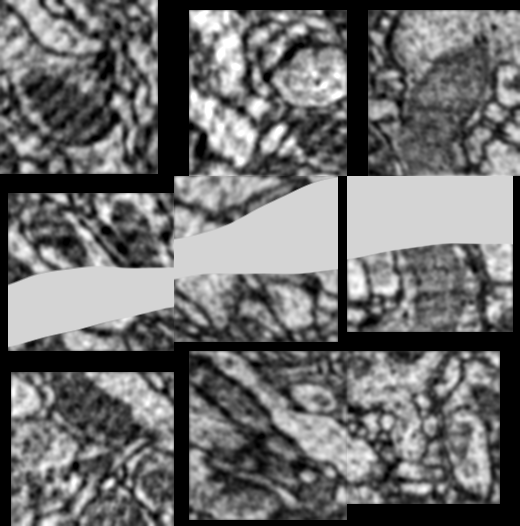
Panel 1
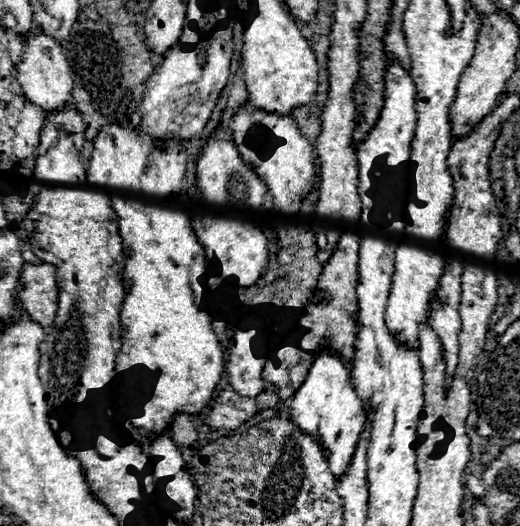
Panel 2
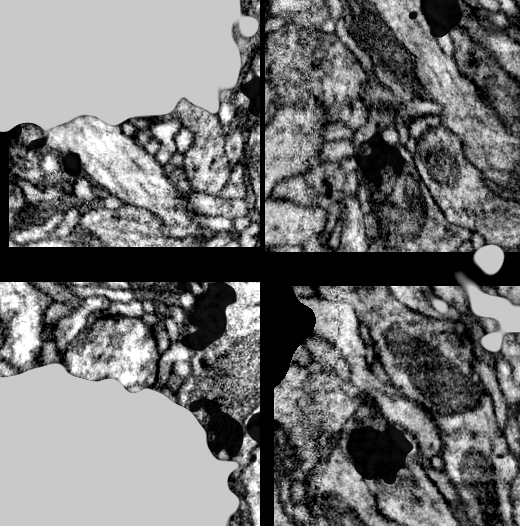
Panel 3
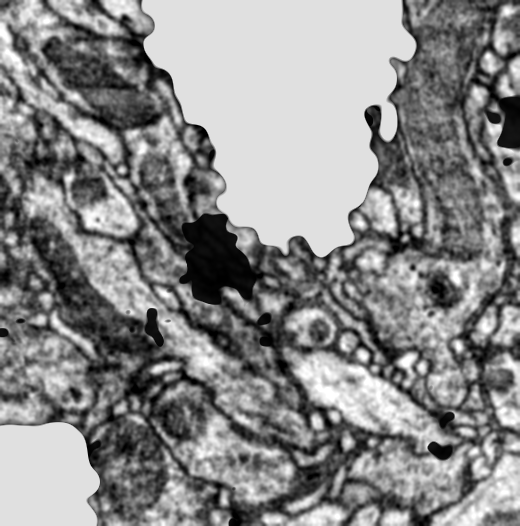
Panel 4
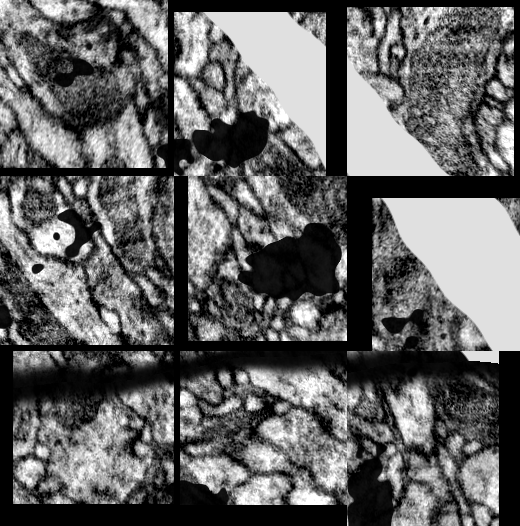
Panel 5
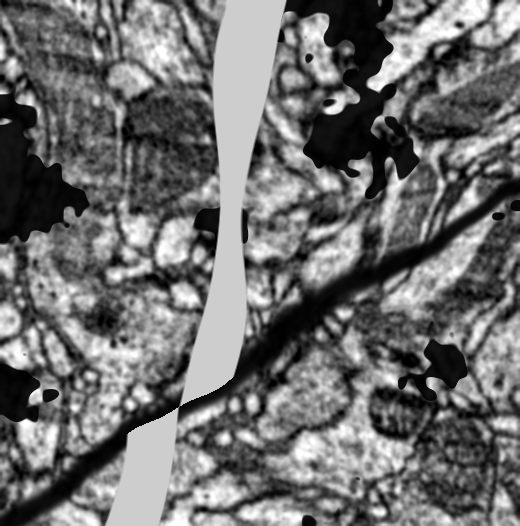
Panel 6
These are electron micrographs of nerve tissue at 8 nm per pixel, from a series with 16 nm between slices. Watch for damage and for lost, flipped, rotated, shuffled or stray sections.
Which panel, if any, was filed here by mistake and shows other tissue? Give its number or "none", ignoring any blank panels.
2

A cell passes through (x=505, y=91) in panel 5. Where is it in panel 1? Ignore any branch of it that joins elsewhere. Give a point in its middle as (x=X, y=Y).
(x=496, y=113)

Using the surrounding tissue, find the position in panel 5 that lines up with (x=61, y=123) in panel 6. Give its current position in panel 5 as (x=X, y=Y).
(x=461, y=128)

